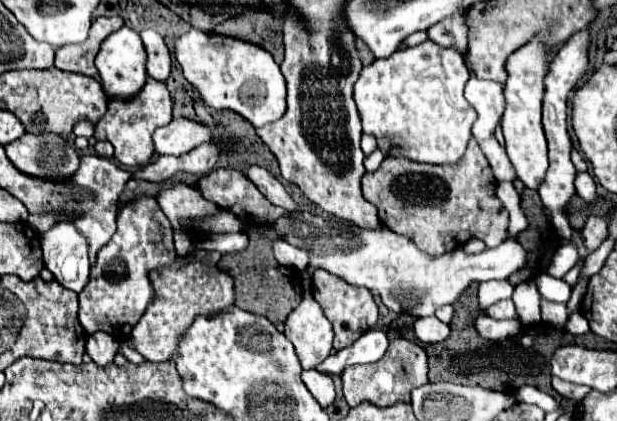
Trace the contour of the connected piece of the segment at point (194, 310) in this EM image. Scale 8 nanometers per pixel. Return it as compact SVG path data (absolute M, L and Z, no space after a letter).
M180 256L174 264L162 266L152 272L152 284L158 290L156 300L148 306L140 322L132 328L132 338L136 350L150 362L164 362L176 350L176 342L180 334L192 324L198 314L214 314L224 312L232 306L234 300L234 284L232 278L222 272L218 266L206 266L202 262L186 262L180 266Z

